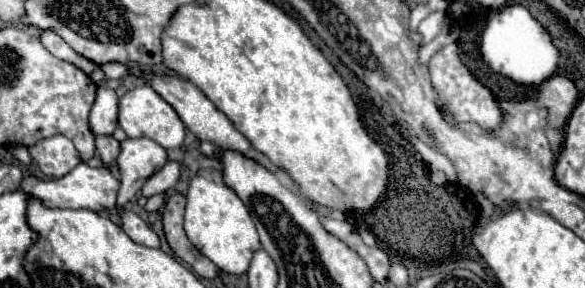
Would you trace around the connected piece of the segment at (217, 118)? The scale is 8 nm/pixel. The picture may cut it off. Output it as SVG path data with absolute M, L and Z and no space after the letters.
M151 73L151 75L145 75L145 77L149 79L151 87L177 111L177 115L183 119L183 123L187 125L187 129L189 129L199 141L209 141L209 143L217 145L219 149L237 151L237 153L241 153L241 155L257 161L259 165L263 165L263 167L269 169L271 173L281 171L281 169L279 169L277 165L273 165L263 153L255 151L255 149L251 147L251 143L247 141L247 137L245 137L243 133L239 133L239 131L235 129L235 125L225 117L225 113L221 113L221 111L213 105L213 101L209 101L209 99L201 93L201 89L197 89L193 83L189 83L189 81L185 81L185 79L179 79L179 77L169 77L169 75L153 75L153 73Z

